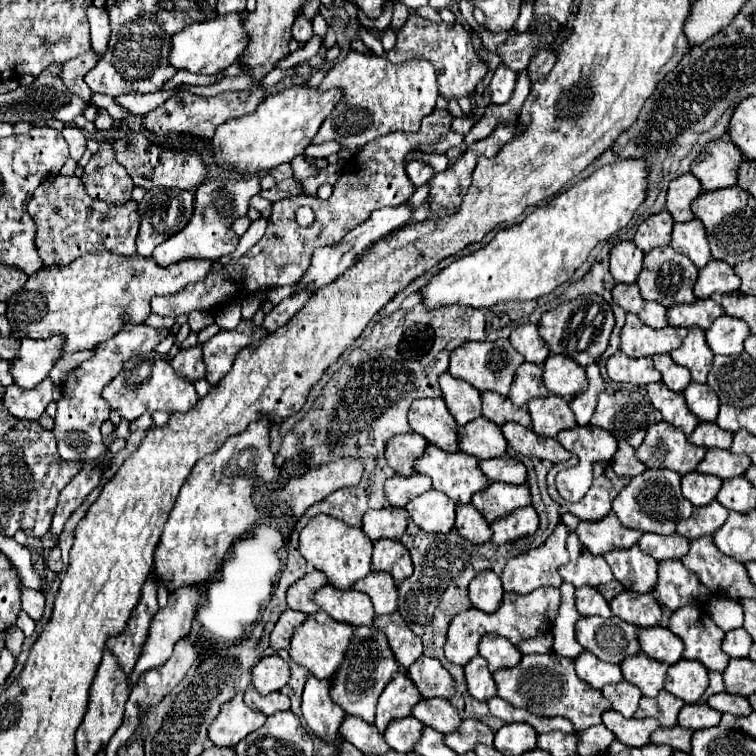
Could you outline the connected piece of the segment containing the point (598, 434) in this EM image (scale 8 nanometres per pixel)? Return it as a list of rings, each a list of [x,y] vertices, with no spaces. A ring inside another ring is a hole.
[[[575,426],[571,430],[559,432],[557,440],[567,448],[571,454],[577,454],[581,462],[609,462],[613,454],[617,452],[617,440],[603,432],[603,428],[597,426]]]

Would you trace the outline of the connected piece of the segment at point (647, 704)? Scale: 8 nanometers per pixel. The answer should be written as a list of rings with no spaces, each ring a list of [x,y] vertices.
[[[665,690],[659,692],[657,698],[643,696],[639,702],[639,708],[635,712],[635,718],[655,718],[663,728],[677,726],[677,714],[685,702],[667,694]]]

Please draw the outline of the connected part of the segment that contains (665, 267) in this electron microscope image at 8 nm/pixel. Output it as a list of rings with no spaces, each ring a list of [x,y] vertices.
[[[659,246],[653,252],[645,254],[643,270],[639,274],[637,286],[641,288],[641,296],[645,300],[653,300],[653,302],[663,304],[665,308],[671,308],[671,306],[681,304],[681,302],[693,302],[693,300],[697,300],[695,294],[693,294],[697,272],[699,270],[695,268],[695,264],[687,256],[675,252],[671,246]]]

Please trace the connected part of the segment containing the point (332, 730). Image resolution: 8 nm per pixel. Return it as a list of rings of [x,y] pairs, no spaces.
[[[309,676],[303,690],[301,712],[307,726],[327,744],[339,740],[339,724],[345,718],[343,708],[339,708],[329,696],[331,682]]]

